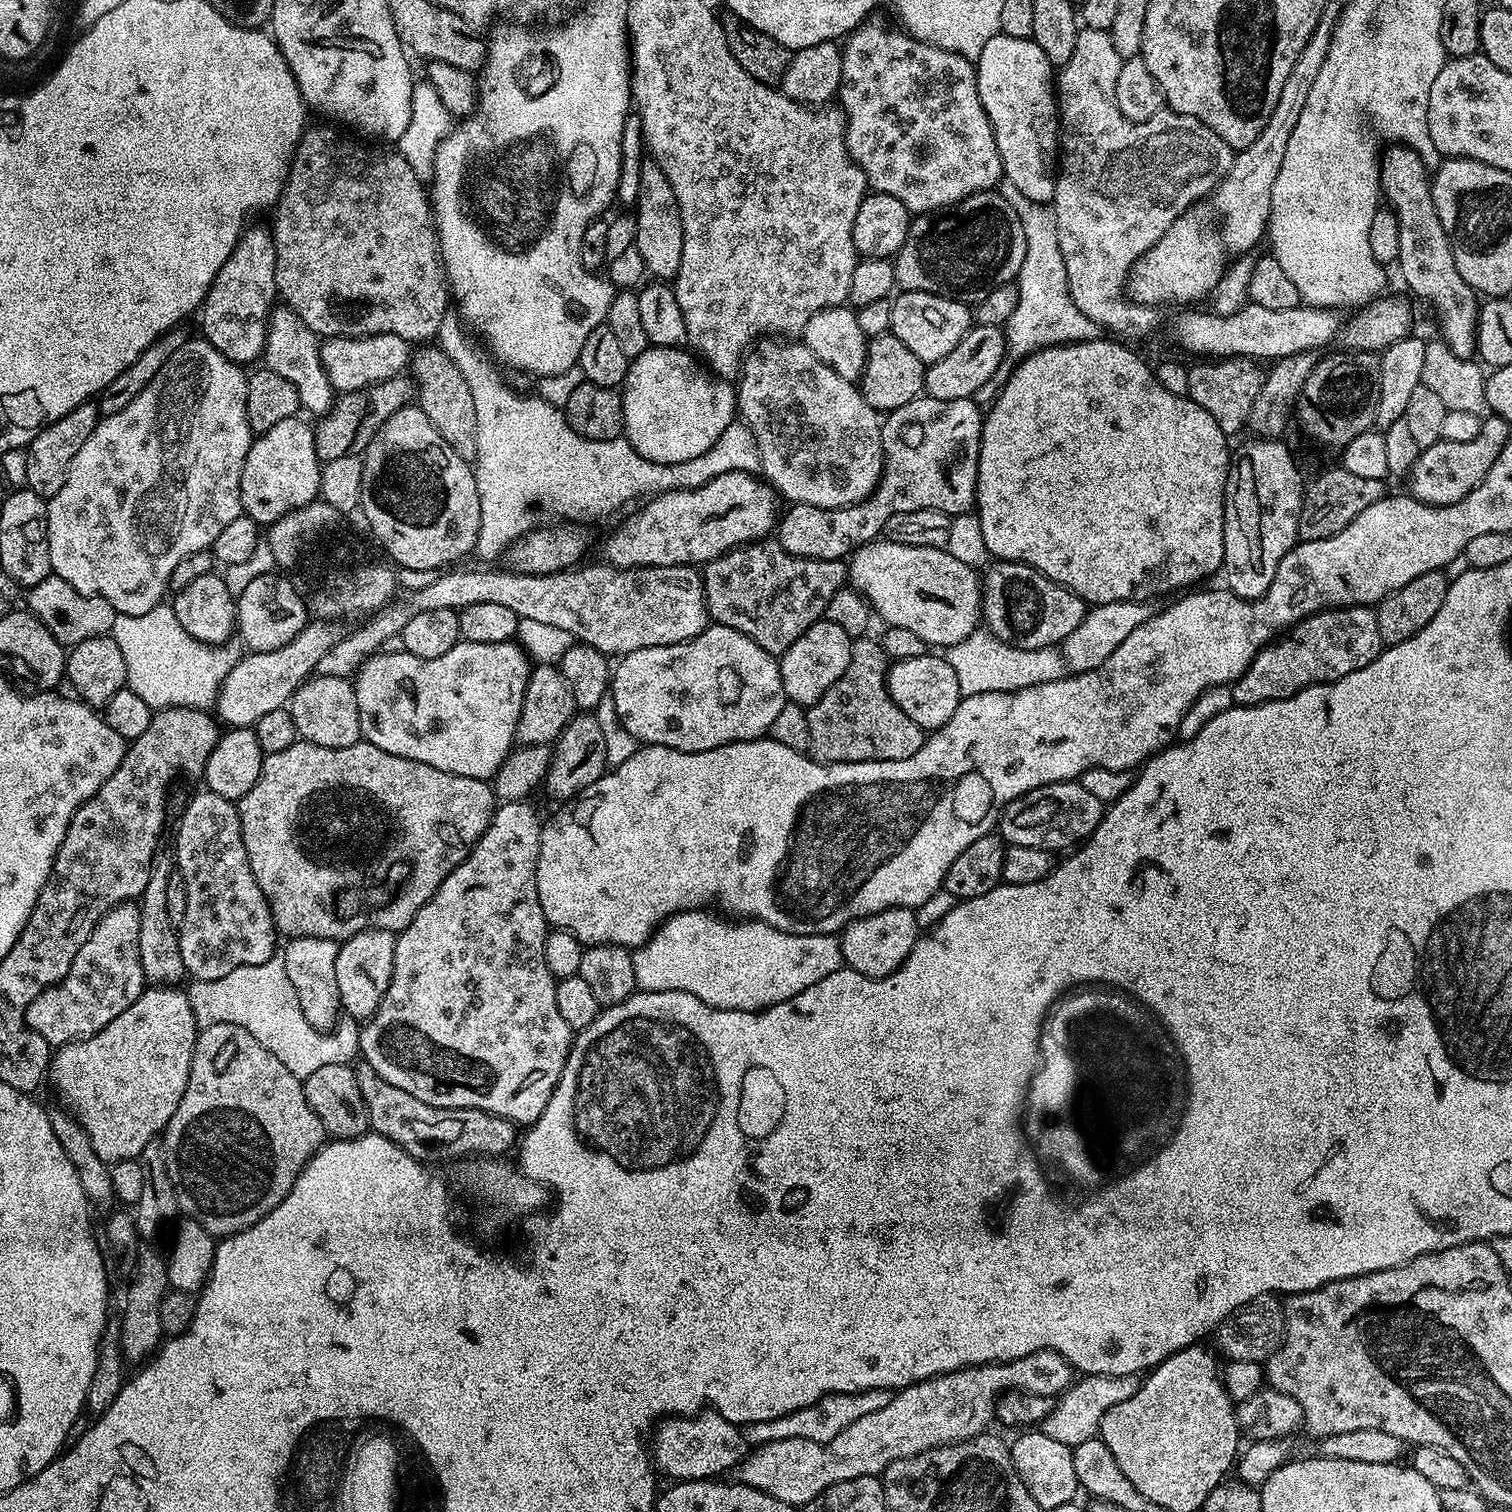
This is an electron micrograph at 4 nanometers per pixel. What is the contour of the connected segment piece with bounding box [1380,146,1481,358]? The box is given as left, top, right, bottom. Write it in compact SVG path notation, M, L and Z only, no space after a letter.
M1412 146L1389 147L1392 149L1388 153L1386 151L1383 153L1380 162L1380 190L1383 199L1387 201L1398 218L1400 276L1408 283L1408 288L1414 295L1429 300L1440 311L1439 339L1444 340L1446 346L1450 346L1450 350L1454 350L1454 354L1472 358L1476 356L1476 319L1480 313L1481 301L1478 299L1478 293L1464 281L1462 274L1458 274L1458 266L1454 266L1452 247L1448 241L1446 230L1438 218L1438 210L1434 206L1430 168L1428 172L1423 158L1414 149L1408 147Z

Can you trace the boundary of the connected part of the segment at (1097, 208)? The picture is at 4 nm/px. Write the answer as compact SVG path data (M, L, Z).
M1081 27L1078 38L1074 42L1074 54L1070 54L1070 62L1059 65L1058 75L1054 80L1058 97L1058 171L1056 189L1050 204L1056 210L1058 250L1062 250L1062 262L1066 262L1066 282L1070 298L1074 298L1074 306L1078 306L1078 310L1082 310L1082 314L1086 314L1086 318L1090 318L1090 322L1100 325L1101 329L1108 331L1109 328L1110 331L1117 332L1117 334L1112 334L1120 338L1133 336L1134 339L1140 340L1143 336L1150 335L1159 326L1160 316L1156 313L1159 311L1155 307L1137 304L1135 300L1126 295L1128 271L1134 266L1134 262L1138 262L1138 258L1142 254L1146 254L1146 250L1150 250L1150 246L1154 246L1154 242L1158 242L1158 238L1162 238L1162 234L1166 234L1166 230L1170 230L1170 226L1174 226L1178 217L1183 216L1189 208L1199 205L1203 201L1200 200L1203 196L1204 199L1211 197L1218 185L1226 178L1226 174L1232 169L1234 149L1226 142L1222 142L1222 138L1218 138L1218 134L1214 134L1214 130L1210 130L1210 126L1206 126L1206 122L1198 122L1198 118L1190 118L1190 114L1161 110L1156 116L1142 122L1130 121L1124 117L1115 101L1115 83L1118 82L1118 70L1121 63L1118 50L1114 50L1111 31L1103 32L1102 30Z

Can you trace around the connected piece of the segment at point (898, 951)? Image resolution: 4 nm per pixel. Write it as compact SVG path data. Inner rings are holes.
M887 908L878 914L858 918L839 933L840 949L847 967L872 980L894 974L906 962L906 958L922 935L911 908Z

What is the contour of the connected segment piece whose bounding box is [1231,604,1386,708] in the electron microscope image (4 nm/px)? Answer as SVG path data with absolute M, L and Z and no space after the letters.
M1355 604L1349 608L1328 608L1324 612L1316 612L1293 624L1287 635L1266 645L1256 655L1252 665L1231 685L1232 703L1249 708L1255 704L1285 700L1311 684L1328 684L1331 680L1346 678L1346 674L1370 666L1370 662L1374 662L1374 658L1378 658L1385 647L1382 634L1378 630L1375 607Z

